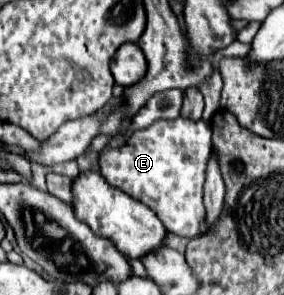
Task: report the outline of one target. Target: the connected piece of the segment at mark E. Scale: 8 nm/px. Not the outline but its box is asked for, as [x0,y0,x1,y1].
[99,118,211,238]

